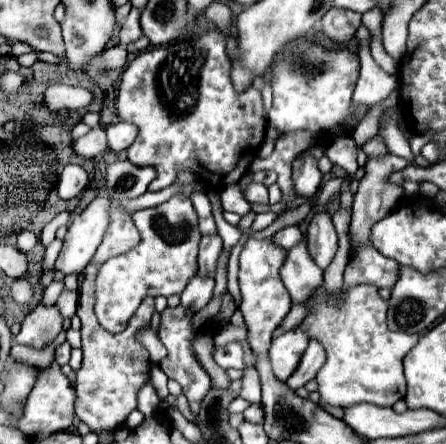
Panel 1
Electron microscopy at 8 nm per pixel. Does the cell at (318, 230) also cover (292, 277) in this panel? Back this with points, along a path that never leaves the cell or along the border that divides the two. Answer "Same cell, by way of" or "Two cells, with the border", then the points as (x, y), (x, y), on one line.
Two cells, with the border (305, 239), (307, 241), (307, 248), (309, 254), (311, 255), (311, 258), (315, 261), (315, 264), (319, 266), (321, 270), (324, 271)

